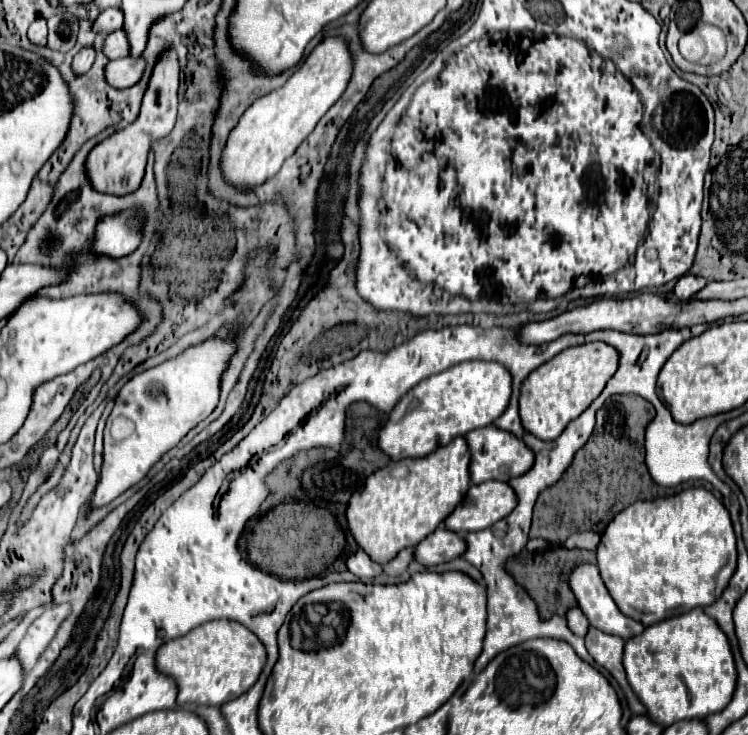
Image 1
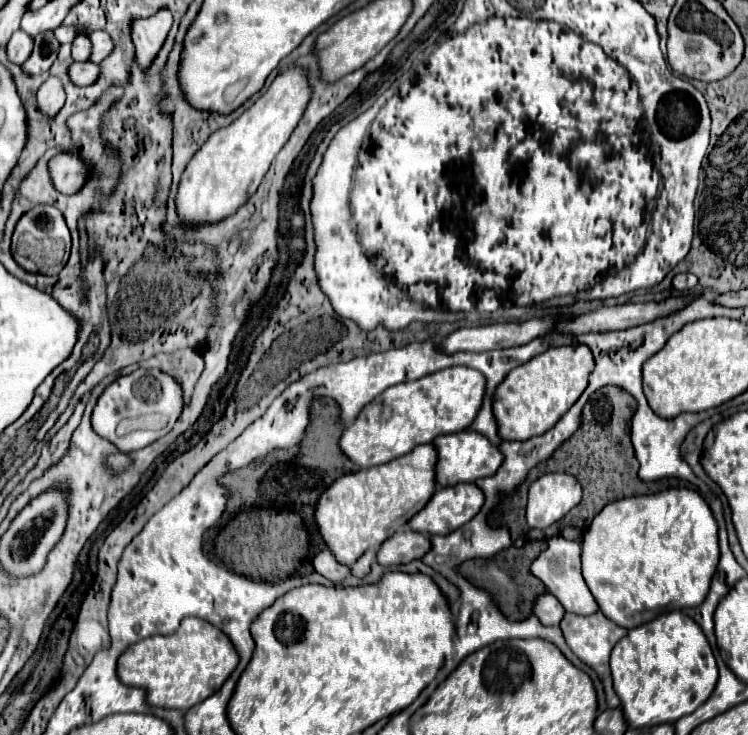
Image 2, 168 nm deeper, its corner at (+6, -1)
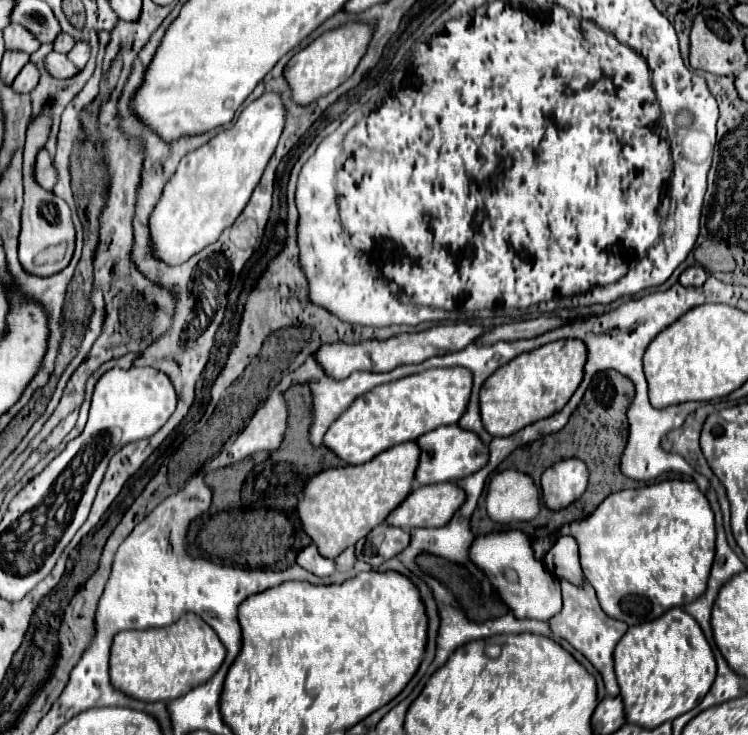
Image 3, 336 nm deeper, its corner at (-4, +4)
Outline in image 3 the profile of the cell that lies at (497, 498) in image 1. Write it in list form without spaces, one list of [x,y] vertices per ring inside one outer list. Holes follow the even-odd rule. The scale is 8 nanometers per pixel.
[[[456,483],[414,487],[414,491],[388,513],[386,523],[406,531],[414,527],[442,527],[460,505],[462,491],[458,491]]]

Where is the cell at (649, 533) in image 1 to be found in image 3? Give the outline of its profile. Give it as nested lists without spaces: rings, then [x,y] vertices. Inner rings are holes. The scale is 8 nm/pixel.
[[[668,479],[654,485],[636,489],[624,489],[608,495],[596,511],[584,521],[572,521],[566,529],[578,543],[578,555],[582,573],[596,589],[598,603],[606,615],[638,625],[660,617],[672,607],[692,603],[706,591],[706,579],[710,575],[710,563],[714,561],[714,513],[708,499],[696,487],[694,481]]]

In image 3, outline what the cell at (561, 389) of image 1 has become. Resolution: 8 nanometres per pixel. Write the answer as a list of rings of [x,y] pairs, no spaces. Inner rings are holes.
[[[560,339],[560,341],[546,343],[534,351],[522,353],[514,357],[510,363],[506,363],[504,367],[498,367],[482,383],[482,389],[480,389],[480,417],[486,431],[492,437],[506,437],[538,419],[544,419],[546,415],[552,415],[554,411],[560,411],[568,403],[570,395],[576,391],[578,383],[582,381],[584,363],[586,363],[586,345],[580,339]]]

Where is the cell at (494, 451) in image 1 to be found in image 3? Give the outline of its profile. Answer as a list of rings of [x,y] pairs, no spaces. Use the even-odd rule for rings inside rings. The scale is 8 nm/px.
[[[446,425],[428,431],[426,435],[420,435],[416,443],[420,447],[420,459],[414,473],[414,481],[418,485],[446,483],[446,481],[458,481],[462,477],[468,477],[480,467],[484,467],[488,455],[488,447],[480,443],[478,435],[472,431],[462,431],[462,427],[458,425]]]

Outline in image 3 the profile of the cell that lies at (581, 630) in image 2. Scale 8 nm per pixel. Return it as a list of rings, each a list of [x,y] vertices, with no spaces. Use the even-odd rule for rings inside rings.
[[[560,579],[560,585],[562,585],[564,607],[562,607],[562,611],[558,615],[554,615],[554,619],[548,619],[548,625],[558,637],[566,639],[576,651],[580,651],[600,671],[600,675],[604,679],[604,685],[606,685],[606,695],[616,697],[620,693],[620,689],[618,689],[616,675],[614,675],[612,653],[614,653],[614,647],[620,641],[620,637],[626,633],[628,625],[618,621],[618,619],[608,617],[600,609],[596,593],[594,593],[594,589],[592,589],[592,585],[588,581],[586,583],[582,581],[580,585],[574,585],[574,583],[566,581],[566,579]]]

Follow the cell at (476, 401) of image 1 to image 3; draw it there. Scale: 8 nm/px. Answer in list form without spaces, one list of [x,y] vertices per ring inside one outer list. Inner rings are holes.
[[[464,367],[426,369],[422,373],[384,383],[354,399],[354,403],[328,427],[322,445],[350,465],[366,463],[392,445],[416,441],[418,435],[424,435],[426,431],[458,423],[466,411],[470,387],[472,375]]]

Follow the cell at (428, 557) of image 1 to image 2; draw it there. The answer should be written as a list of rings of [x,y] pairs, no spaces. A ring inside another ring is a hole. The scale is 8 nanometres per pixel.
[[[400,530],[392,540],[386,540],[378,550],[378,562],[382,566],[400,566],[408,564],[412,560],[420,560],[424,554],[428,554],[432,548],[432,542],[428,536],[414,532],[414,530]]]

